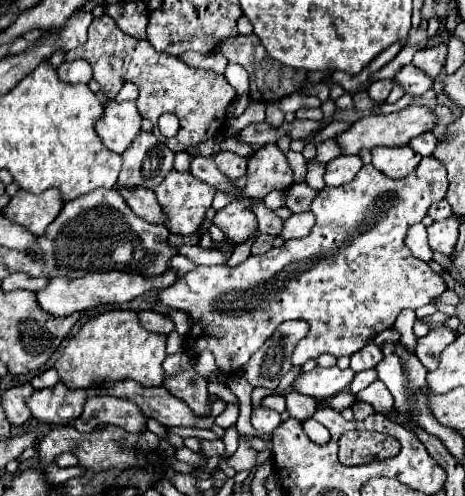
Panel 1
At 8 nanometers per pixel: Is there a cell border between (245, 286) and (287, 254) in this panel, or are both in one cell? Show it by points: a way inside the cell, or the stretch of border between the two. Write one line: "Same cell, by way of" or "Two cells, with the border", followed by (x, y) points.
Same cell, by way of (265, 274)

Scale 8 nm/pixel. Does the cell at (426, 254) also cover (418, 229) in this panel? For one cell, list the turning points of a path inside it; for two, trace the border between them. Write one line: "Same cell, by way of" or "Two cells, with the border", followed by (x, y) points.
Same cell, by way of (417, 244)

